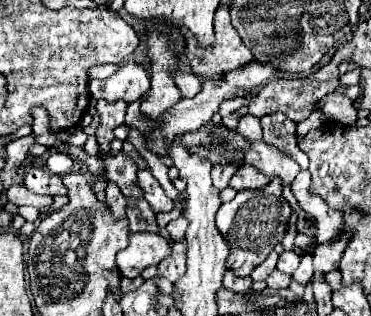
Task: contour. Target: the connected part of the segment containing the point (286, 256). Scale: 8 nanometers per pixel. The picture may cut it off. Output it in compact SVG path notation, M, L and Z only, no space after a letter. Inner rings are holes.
M285 251L279 255L279 261L277 261L277 269L287 273L287 275L293 275L295 269L299 267L299 253L295 251Z

